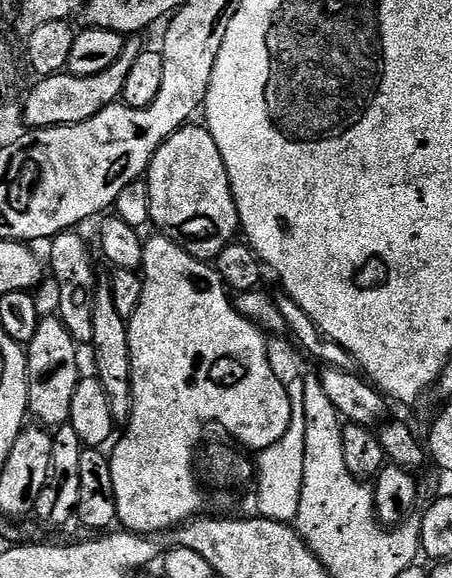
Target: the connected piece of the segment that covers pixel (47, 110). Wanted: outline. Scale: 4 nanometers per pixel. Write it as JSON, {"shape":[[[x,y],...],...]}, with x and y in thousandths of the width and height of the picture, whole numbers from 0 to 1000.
{"shape":[[[281,66],[272,73],[272,92],[241,114],[241,121],[223,121],[223,128],[204,131],[159,131],[133,128],[128,131],[97,131],[80,137],[69,161],[51,173],[51,201],[60,206],[60,221],[131,221],[137,215],[177,215],[206,204],[223,190],[248,185],[270,168],[277,135],[303,107],[303,100],[321,87],[314,67]]]}

